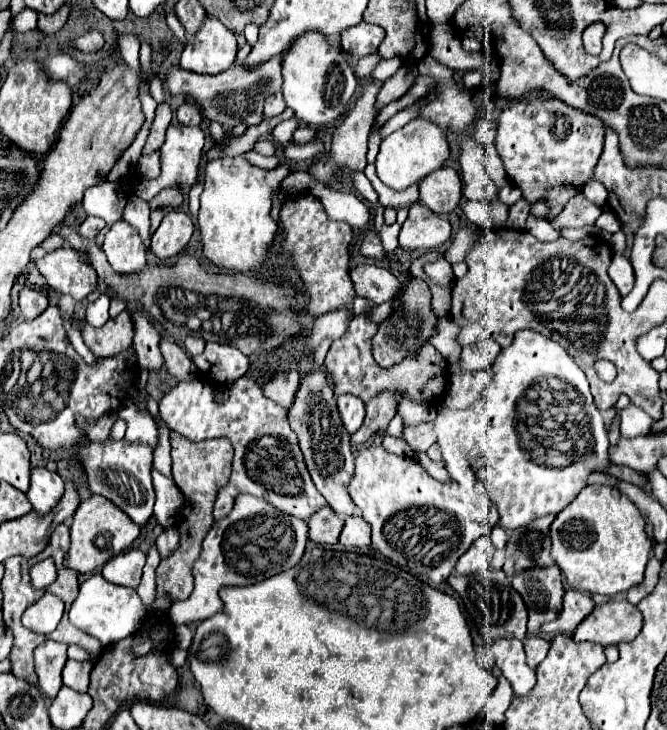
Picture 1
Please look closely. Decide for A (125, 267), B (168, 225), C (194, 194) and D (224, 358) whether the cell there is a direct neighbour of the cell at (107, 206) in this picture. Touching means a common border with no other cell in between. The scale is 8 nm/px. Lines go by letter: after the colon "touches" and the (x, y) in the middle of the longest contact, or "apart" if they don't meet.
A: touches (108, 231)
B: apart
C: apart
D: apart

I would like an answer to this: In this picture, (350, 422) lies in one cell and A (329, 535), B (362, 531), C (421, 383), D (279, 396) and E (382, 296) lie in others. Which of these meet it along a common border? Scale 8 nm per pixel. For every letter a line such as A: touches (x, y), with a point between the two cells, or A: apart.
A: apart
B: apart
C: touches (352, 395)
D: apart
E: apart

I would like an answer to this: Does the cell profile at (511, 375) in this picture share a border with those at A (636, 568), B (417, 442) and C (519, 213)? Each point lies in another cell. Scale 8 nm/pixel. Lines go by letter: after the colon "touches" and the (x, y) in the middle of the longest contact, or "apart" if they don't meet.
A: touches (573, 499)
B: touches (433, 429)
C: apart

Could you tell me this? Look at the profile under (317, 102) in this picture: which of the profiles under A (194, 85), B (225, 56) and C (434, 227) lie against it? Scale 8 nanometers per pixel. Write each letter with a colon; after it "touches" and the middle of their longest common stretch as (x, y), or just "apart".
A: touches (281, 71)
B: apart
C: apart

